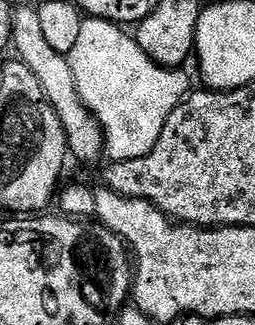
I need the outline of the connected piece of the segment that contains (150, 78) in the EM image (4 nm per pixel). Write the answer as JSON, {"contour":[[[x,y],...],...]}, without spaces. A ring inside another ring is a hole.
{"contour":[[[84,18],[77,45],[73,45],[69,56],[77,93],[101,125],[105,155],[111,161],[129,161],[148,155],[153,145],[157,145],[161,129],[165,129],[165,121],[169,121],[173,109],[181,106],[192,90],[186,70],[160,67],[148,57],[145,49],[141,49],[134,34],[126,35],[123,31],[126,30],[120,24],[110,23],[107,19]]]}

